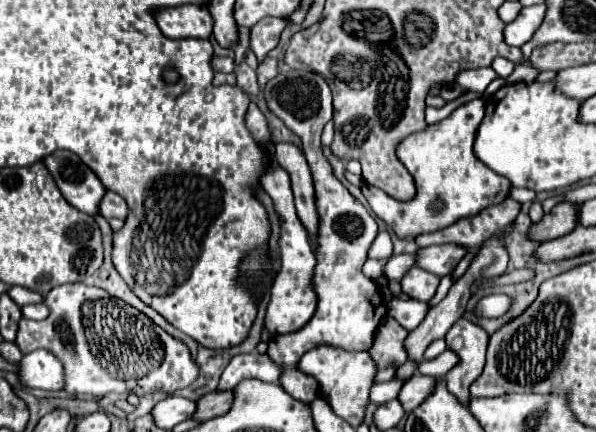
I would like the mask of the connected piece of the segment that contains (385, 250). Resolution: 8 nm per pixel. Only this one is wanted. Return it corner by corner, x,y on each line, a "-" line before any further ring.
382,231
372,243
368,251
368,259
388,259
390,255
392,255
392,241
390,241
390,235

